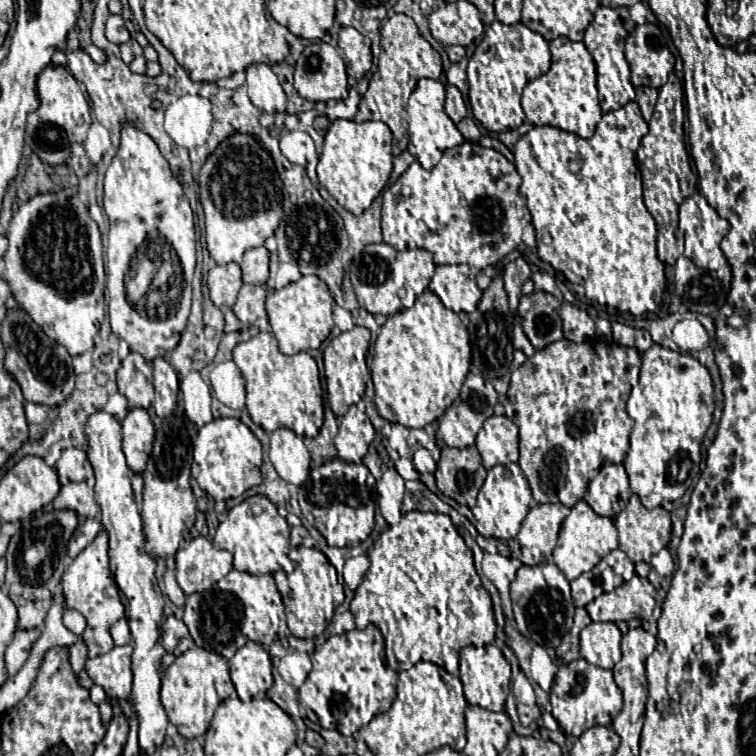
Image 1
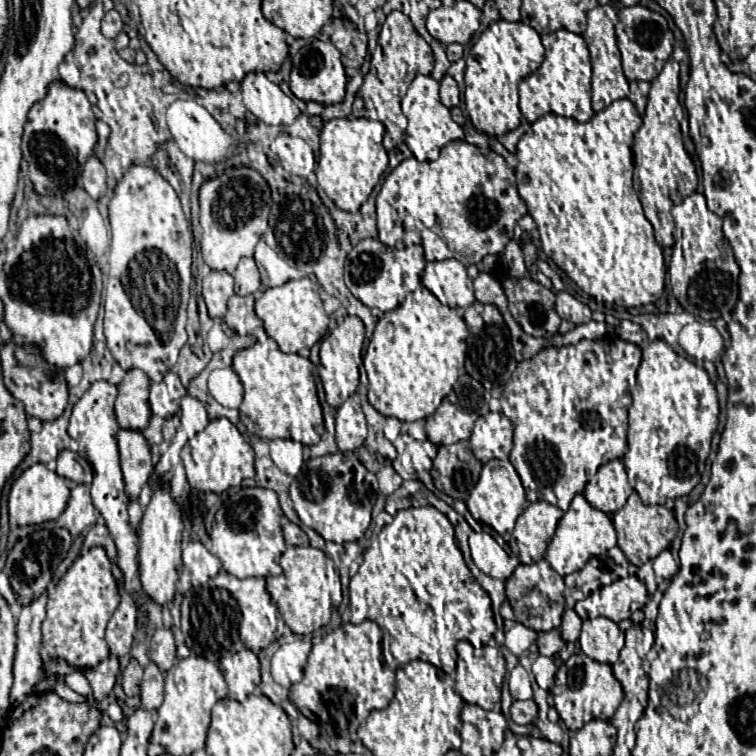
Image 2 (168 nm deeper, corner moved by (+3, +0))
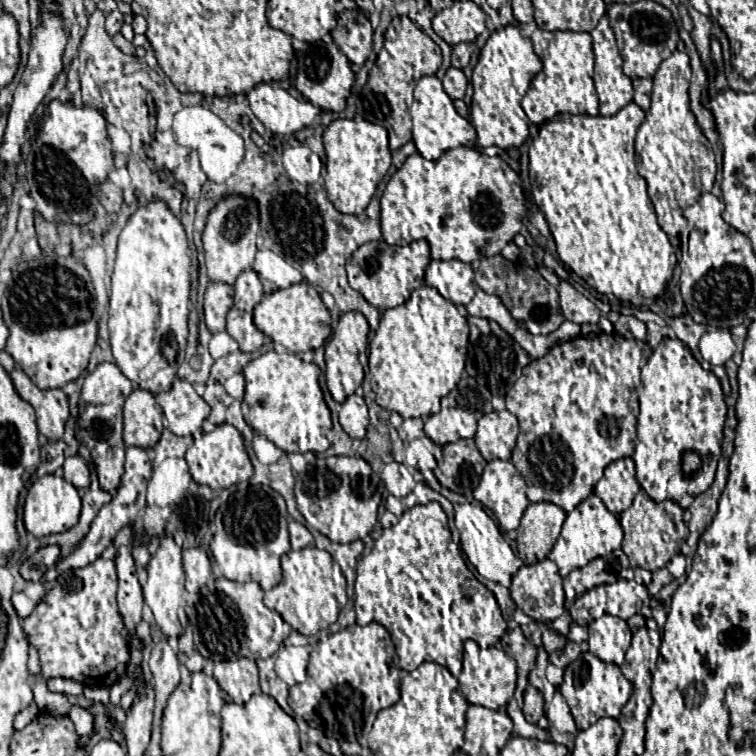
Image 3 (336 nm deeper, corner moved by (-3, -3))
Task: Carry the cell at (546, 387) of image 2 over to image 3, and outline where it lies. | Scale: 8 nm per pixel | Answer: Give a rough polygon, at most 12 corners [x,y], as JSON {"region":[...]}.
{"region":[[576,337],[506,393],[512,463],[572,511],[634,453],[653,349]]}

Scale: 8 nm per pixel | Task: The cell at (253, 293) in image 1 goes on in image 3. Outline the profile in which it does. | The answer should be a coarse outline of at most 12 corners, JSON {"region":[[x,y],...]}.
{"region":[[228,311],[226,331],[238,349],[252,353],[264,343],[252,315]]}

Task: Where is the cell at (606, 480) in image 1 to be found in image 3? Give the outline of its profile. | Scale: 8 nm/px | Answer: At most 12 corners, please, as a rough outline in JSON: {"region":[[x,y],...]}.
{"region":[[630,457],[604,469],[594,493],[610,513],[632,505],[640,485]]}

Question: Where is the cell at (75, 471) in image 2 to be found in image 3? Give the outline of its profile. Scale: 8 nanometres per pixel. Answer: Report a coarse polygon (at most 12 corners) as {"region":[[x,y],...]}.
{"region":[[80,455],[64,461],[64,479],[76,489],[90,487],[90,471]]}

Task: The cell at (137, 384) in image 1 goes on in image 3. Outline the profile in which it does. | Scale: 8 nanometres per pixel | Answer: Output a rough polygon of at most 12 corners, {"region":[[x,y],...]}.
{"region":[[134,389],[124,405],[124,443],[150,449],[164,429],[154,395]]}

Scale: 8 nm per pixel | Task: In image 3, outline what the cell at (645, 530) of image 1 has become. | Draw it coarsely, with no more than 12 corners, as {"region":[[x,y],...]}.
{"region":[[644,491],[620,514],[630,567],[666,567],[688,537],[682,507]]}

